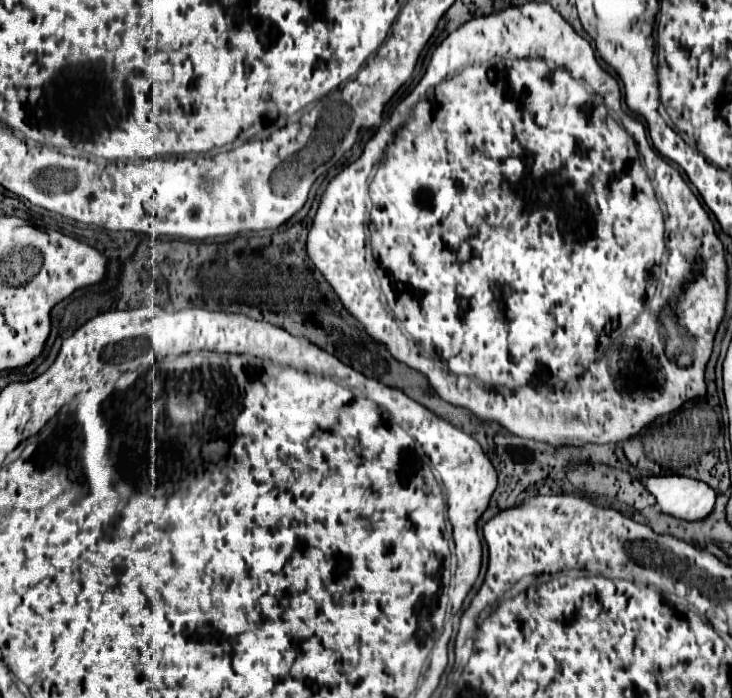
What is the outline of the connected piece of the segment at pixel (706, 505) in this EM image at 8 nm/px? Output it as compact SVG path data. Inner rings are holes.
M632 475L650 491L662 513L684 521L704 521L714 511L716 493L704 483L682 475Z

